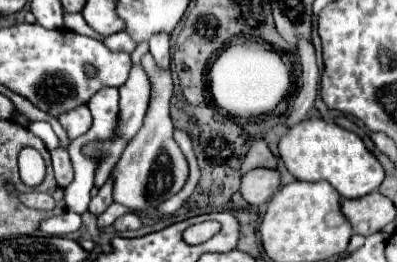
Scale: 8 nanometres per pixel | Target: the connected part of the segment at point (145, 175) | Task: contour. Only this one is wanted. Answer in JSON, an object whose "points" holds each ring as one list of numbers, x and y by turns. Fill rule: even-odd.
{"points":[[150,52,142,56,142,66,152,84,146,118,138,134,134,134,134,138,126,144,122,158,116,162,110,174,114,180,114,202,128,206,132,212,158,206,166,198,180,192,188,178,188,162,172,138,174,126,170,120,170,98,174,86,170,70,158,70,158,66,154,66,154,58]]}

